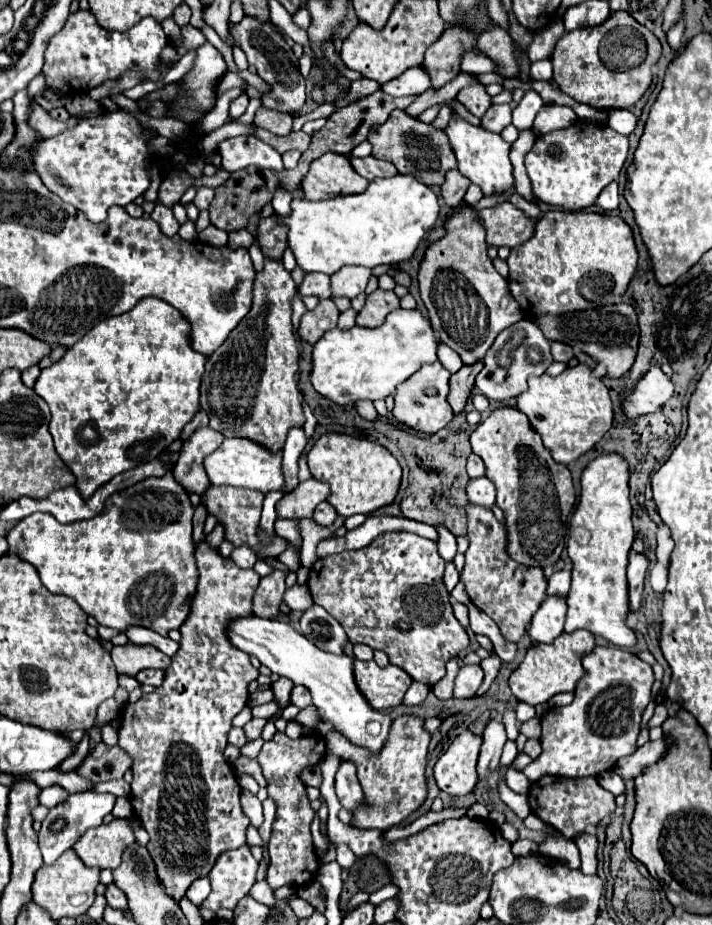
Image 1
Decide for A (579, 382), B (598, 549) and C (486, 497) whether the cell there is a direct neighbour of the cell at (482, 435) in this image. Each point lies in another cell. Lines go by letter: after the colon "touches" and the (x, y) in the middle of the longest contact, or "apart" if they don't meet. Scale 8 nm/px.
A: touches (539, 437)
B: touches (568, 520)
C: touches (493, 486)

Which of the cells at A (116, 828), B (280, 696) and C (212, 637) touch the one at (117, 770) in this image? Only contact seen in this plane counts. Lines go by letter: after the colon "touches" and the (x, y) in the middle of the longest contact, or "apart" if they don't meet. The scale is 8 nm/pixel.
A: apart
B: apart
C: touches (128, 754)

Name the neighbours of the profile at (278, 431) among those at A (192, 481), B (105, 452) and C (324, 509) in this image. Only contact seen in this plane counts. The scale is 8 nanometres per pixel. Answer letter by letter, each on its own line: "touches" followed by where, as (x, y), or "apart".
A: touches (216, 430)
B: touches (200, 382)
C: apart

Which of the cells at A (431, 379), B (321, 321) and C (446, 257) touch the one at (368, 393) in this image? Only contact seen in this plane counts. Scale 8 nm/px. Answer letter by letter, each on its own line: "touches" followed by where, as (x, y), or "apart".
A: touches (414, 373)
B: touches (323, 335)
C: touches (434, 330)

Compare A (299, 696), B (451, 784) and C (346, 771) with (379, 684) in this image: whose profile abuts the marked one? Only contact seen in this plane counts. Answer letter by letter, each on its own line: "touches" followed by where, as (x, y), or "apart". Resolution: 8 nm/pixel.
A: apart
B: apart
C: apart

